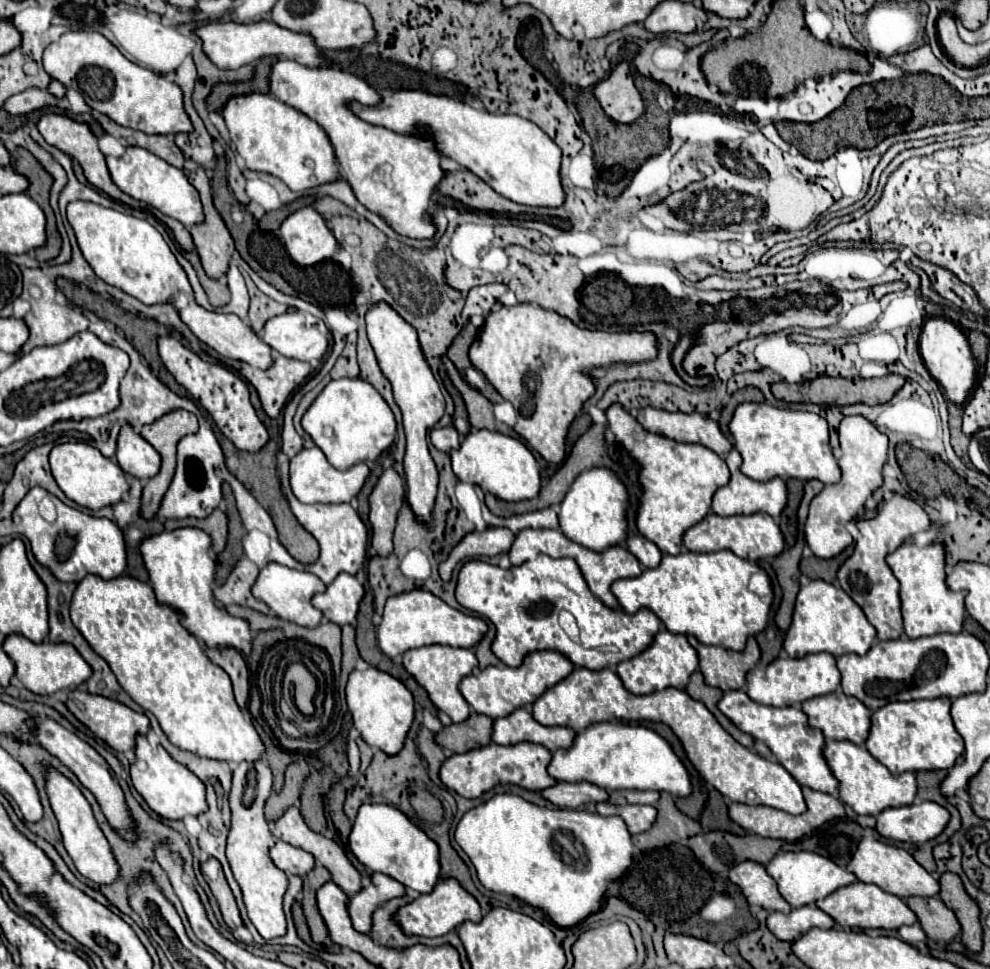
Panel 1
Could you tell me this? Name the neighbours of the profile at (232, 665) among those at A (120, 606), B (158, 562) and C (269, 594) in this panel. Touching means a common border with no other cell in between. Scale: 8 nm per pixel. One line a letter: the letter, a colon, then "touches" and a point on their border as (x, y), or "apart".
A: touches (232, 689)
B: touches (237, 650)
C: apart

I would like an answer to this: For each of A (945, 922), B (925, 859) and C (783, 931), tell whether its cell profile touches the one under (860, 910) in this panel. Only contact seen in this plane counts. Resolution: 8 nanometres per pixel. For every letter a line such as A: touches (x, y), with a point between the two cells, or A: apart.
A: touches (912, 910)
B: apart
C: touches (826, 913)

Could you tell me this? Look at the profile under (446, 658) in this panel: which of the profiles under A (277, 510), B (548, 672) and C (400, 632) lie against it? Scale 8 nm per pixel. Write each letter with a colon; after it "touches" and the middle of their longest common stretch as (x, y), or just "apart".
A: apart
B: touches (462, 694)
C: touches (439, 644)

